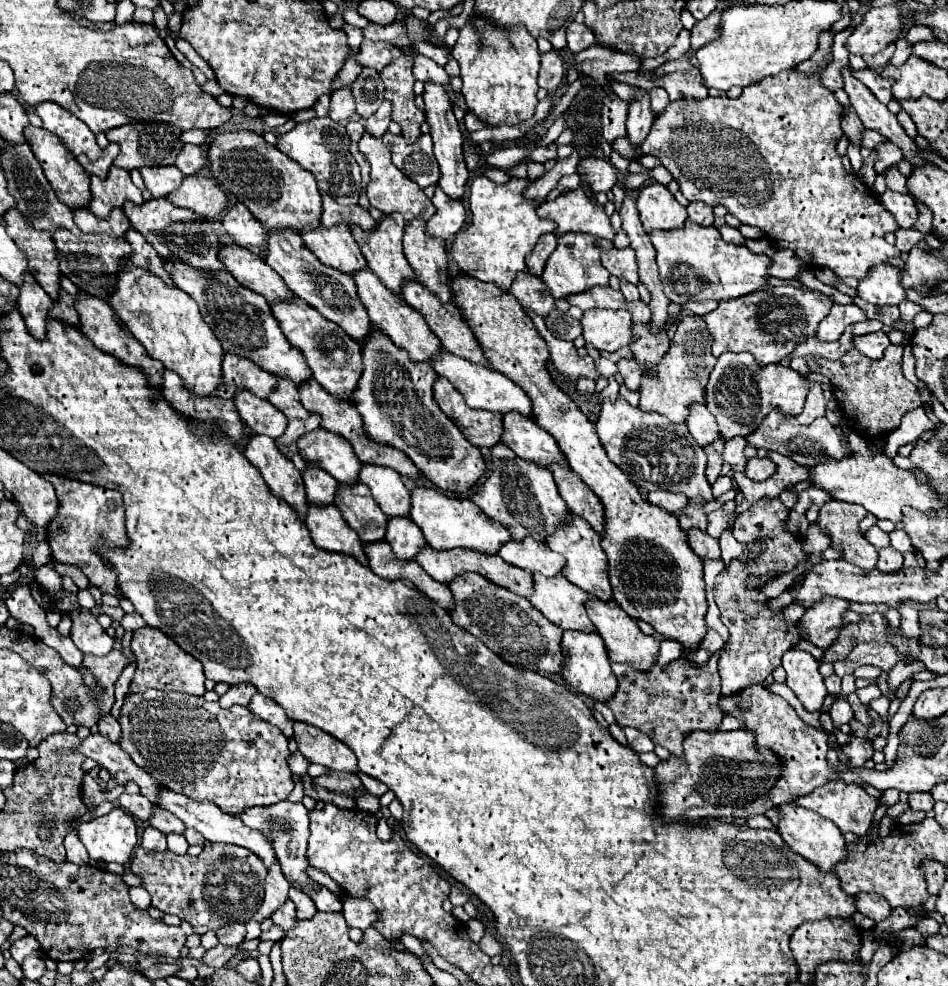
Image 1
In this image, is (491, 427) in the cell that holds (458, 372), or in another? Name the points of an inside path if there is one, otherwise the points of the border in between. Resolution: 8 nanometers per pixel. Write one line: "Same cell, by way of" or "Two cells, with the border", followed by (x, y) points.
Two cells, with the border (438, 376), (446, 377), (449, 383), (452, 383), (453, 387), (456, 387), (457, 391), (461, 393), (469, 407), (492, 411), (494, 414), (503, 414)

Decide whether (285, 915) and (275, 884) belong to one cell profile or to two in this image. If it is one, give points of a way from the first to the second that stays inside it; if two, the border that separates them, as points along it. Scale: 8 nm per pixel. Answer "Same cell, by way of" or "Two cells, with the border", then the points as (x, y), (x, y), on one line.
Two cells, with the border (270, 918), (270, 916), (273, 914), (273, 911), (276, 911), (288, 898)

